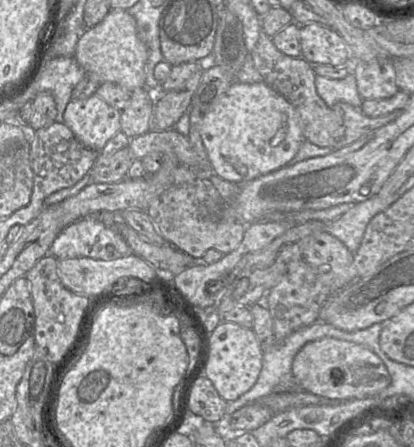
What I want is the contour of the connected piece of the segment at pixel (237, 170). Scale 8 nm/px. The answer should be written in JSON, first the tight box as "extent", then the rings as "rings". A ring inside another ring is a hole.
{"extent":[199,83,304,184],"rings":[[[233,83],[201,120],[199,134],[214,174],[243,184],[289,165],[304,141],[294,107],[265,83]]]}

